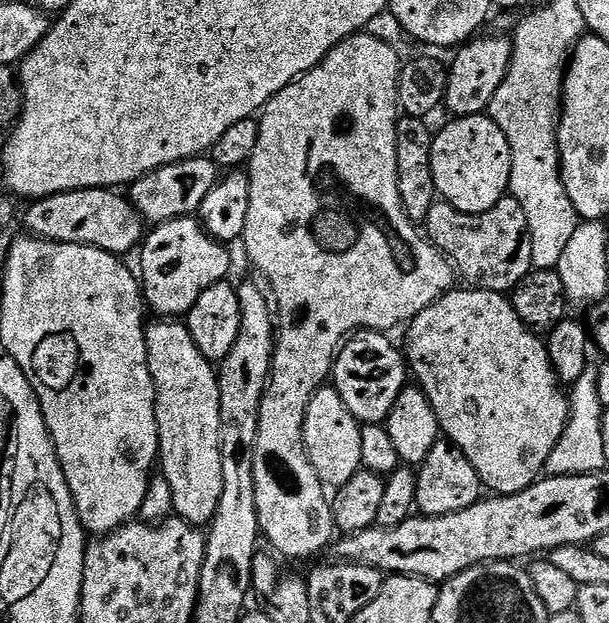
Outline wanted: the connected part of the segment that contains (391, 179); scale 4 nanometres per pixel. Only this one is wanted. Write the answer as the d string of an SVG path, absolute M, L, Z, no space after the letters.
M359 33L357 35L350 35L340 45L336 45L332 48L328 54L324 57L322 63L318 63L312 70L306 75L302 75L297 83L289 83L284 89L280 89L280 93L276 93L276 97L272 97L267 101L265 107L260 112L260 118L258 119L258 128L260 129L260 141L256 141L256 153L252 153L250 162L248 164L248 174L250 176L250 188L252 189L252 197L248 201L248 225L244 229L244 233L241 237L241 242L246 243L246 255L250 258L250 263L263 275L264 278L270 282L269 290L272 292L273 302L276 304L276 342L274 344L274 367L270 370L270 384L266 386L266 392L262 398L262 404L260 405L260 429L256 433L256 509L258 510L258 530L266 539L275 547L273 550L277 552L279 556L287 555L290 559L306 559L309 555L314 555L317 551L322 551L326 546L331 543L336 535L336 528L334 526L334 513L332 510L331 500L328 498L327 488L320 481L320 477L316 473L316 469L312 469L312 461L308 457L306 452L306 446L304 445L304 417L308 413L308 401L324 384L331 378L334 369L334 357L338 354L338 348L342 346L344 340L365 329L368 331L381 331L383 333L393 332L393 327L409 324L410 320L414 319L423 311L428 309L428 305L435 303L440 296L445 295L447 291L451 290L455 286L454 279L456 280L456 272L449 259L430 242L429 238L421 230L416 228L415 220L408 217L408 213L404 209L402 204L402 198L400 197L400 185L398 184L398 170L396 169L396 125L400 118L400 108L398 105L398 78L402 72L402 64L404 62L403 56L398 56L398 51L390 43L385 43L378 35L370 35L371 33Z

